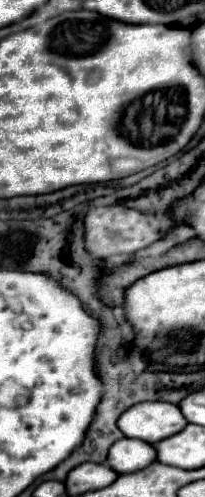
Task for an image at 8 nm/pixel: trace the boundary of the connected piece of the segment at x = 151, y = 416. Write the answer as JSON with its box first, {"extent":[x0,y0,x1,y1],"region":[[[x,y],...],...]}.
{"extent":[117,403,187,443],"region":[[[137,403],[129,407],[117,421],[117,427],[125,437],[141,439],[145,443],[159,443],[187,425],[183,413],[171,403]]]}

